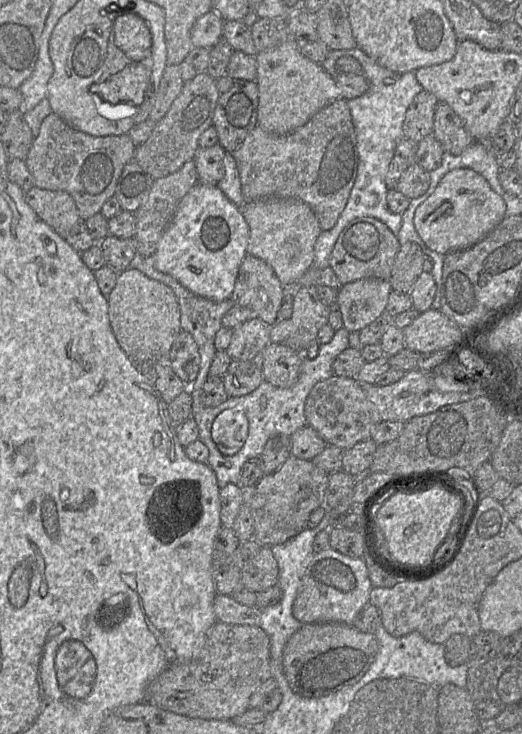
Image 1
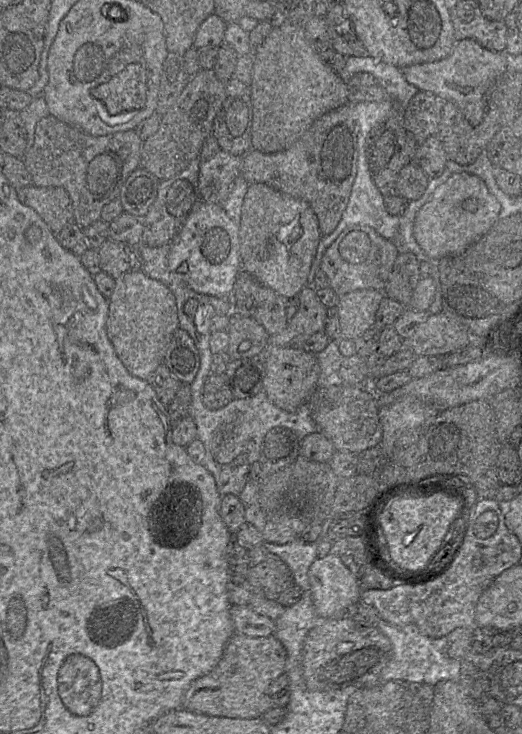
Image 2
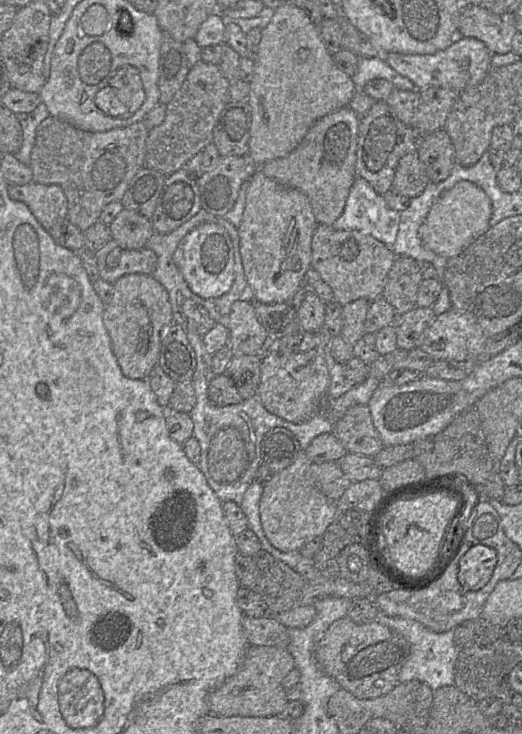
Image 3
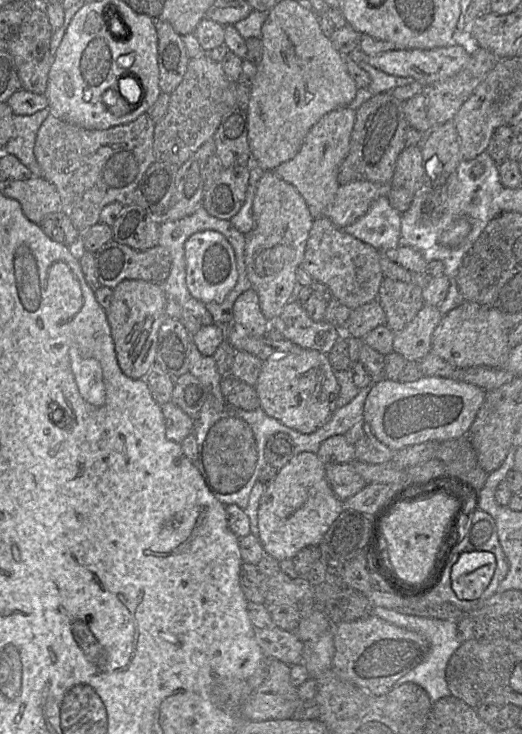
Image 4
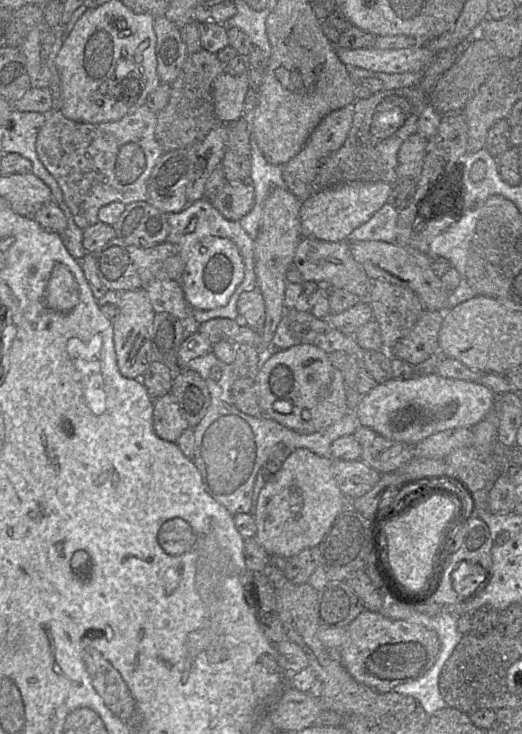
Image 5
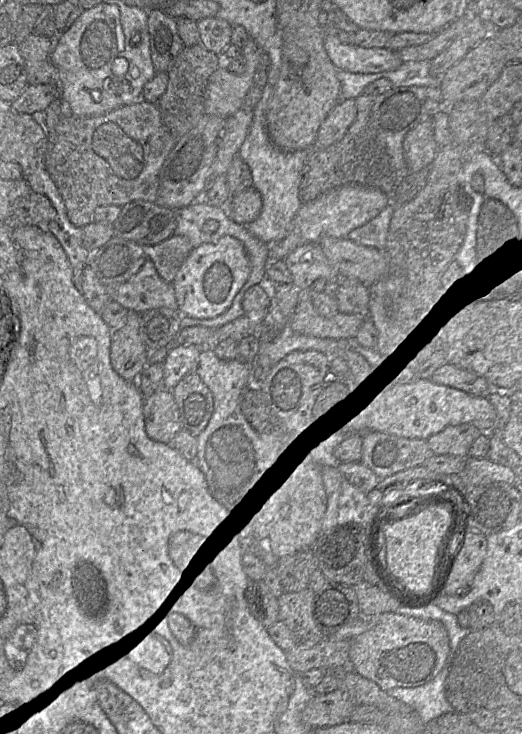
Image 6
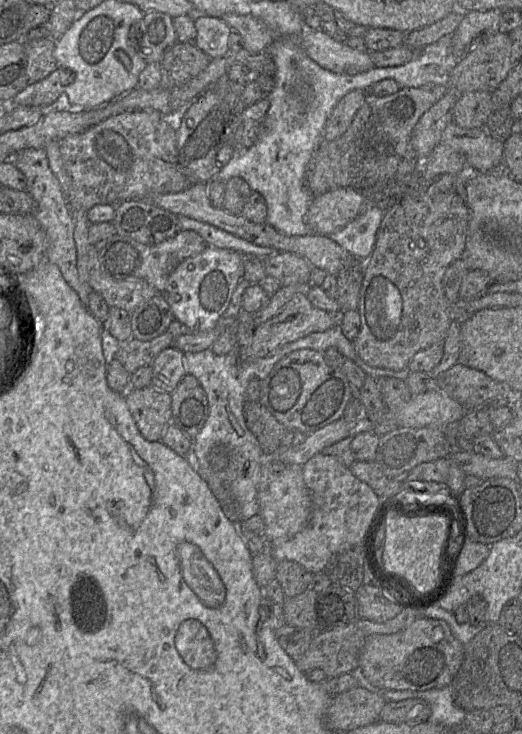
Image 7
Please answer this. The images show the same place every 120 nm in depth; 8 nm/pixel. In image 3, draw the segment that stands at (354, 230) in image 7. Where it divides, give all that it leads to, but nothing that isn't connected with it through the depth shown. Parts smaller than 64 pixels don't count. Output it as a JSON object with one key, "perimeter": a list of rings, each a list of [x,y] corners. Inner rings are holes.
{"perimeter":[[[356,176],[344,210],[333,223],[336,230],[356,230],[392,247],[399,229],[400,212],[389,208],[363,178]]]}

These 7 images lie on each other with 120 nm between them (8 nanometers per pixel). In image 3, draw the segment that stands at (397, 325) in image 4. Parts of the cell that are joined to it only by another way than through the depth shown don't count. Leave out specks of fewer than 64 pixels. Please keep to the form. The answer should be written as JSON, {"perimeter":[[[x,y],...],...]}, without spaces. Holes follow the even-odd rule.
{"perimeter":[[[397,256],[390,268],[382,297],[402,316],[416,307],[417,293],[422,281],[420,263]]]}

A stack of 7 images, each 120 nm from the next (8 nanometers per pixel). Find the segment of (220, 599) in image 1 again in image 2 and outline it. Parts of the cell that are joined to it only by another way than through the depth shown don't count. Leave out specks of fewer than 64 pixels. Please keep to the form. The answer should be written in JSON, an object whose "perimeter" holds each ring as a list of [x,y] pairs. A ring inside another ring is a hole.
{"perimeter":[[[232,605],[230,616],[235,630],[234,633],[249,637],[274,635],[275,621],[256,613],[249,606]]]}

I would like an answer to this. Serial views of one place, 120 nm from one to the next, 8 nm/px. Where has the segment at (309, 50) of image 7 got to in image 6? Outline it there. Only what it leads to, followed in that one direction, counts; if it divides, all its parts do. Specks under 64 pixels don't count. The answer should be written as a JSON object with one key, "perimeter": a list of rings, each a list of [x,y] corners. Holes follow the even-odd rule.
{"perimeter":[[[324,36],[324,47],[338,70],[373,74],[397,70],[403,63],[397,52],[384,48],[363,48],[342,44],[333,36]]]}

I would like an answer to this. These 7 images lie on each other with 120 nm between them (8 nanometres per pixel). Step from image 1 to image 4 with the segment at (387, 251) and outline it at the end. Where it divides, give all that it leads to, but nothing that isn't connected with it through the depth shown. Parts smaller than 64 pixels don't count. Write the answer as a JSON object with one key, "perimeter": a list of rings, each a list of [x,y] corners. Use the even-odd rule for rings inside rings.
{"perimeter":[[[326,216],[313,221],[300,268],[311,276],[313,282],[326,285],[332,297],[350,310],[377,300],[384,278],[379,251],[338,228]]]}

